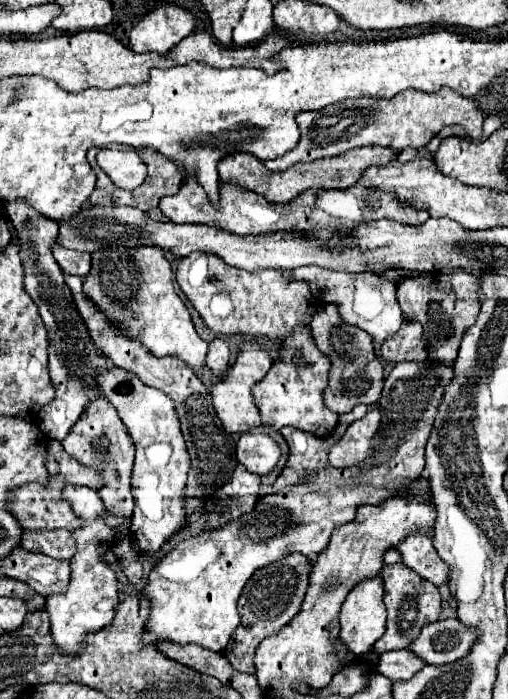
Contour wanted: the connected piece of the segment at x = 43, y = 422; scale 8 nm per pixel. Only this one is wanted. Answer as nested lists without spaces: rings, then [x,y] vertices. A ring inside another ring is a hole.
[[[7,204],[7,216],[19,236],[19,256],[23,258],[25,266],[25,290],[39,306],[39,314],[49,334],[49,376],[55,386],[55,398],[41,408],[39,426],[49,438],[61,442],[83,416],[87,404],[99,396],[101,386],[97,384],[97,378],[103,372],[111,370],[113,362],[95,348],[87,326],[77,312],[77,306],[73,304],[73,296],[63,280],[63,270],[51,254],[51,244],[59,234],[59,224],[51,224],[51,220],[35,216],[27,204]]]

